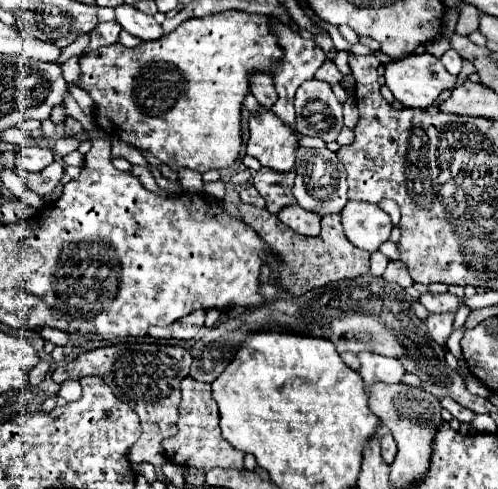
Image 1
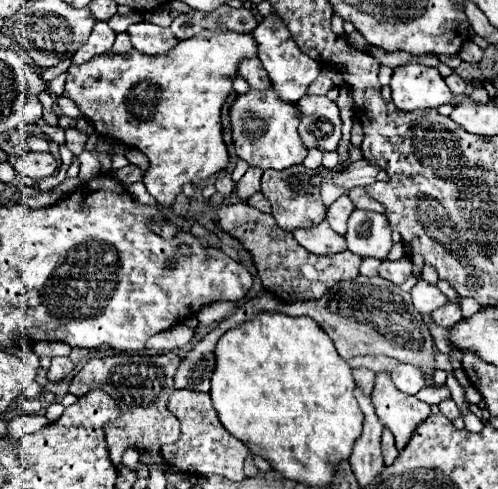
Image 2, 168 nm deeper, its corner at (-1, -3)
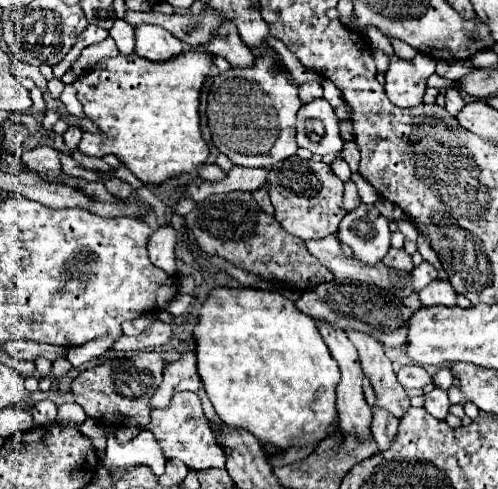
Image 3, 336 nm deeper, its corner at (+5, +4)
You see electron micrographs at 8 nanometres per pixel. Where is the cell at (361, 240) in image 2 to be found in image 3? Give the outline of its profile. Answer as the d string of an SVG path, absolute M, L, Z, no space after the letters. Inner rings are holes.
M362 203L342 219L338 239L352 247L356 259L374 265L382 261L390 249L388 223L390 221L380 215L374 205Z

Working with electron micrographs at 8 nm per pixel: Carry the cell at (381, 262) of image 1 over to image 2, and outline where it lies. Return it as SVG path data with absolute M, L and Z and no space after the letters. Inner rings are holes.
M364 258L362 264L360 264L360 274L362 274L362 276L376 276L376 274L378 274L378 266L380 266L378 260L374 260L374 258Z

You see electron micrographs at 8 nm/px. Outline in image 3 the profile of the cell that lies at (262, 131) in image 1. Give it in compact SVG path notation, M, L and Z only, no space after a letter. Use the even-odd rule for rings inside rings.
M266 53L256 57L252 69L230 69L226 73L214 75L214 83L208 95L208 125L212 131L214 145L230 157L234 165L244 167L270 167L286 157L292 157L298 151L296 135L294 135L294 121L296 111L302 107L298 97L298 85L280 73L274 65L274 53ZM264 113L274 113L272 123L276 125L276 139L268 153L258 153L258 123L268 123Z

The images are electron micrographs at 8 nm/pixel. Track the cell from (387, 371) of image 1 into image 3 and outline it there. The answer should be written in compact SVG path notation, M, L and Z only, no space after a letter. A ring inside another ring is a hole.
M404 365L396 373L396 377L398 377L398 383L404 389L416 389L416 387L422 389L422 387L426 387L432 381L432 377L428 375L428 371L424 367L420 367L420 365Z

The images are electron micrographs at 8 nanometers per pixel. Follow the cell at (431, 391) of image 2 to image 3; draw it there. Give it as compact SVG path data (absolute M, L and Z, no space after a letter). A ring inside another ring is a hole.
M442 367L442 369L438 369L438 373L436 373L432 379L434 379L434 385L436 385L438 389L448 391L450 385L452 385L452 381L454 381L454 375L452 375L452 371L450 371L448 367Z

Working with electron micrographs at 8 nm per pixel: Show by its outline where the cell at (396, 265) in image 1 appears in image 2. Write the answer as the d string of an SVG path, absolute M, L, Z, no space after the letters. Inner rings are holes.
M400 258L400 260L384 260L378 268L378 274L386 280L390 280L392 284L402 284L410 274L412 274L412 262L410 258Z

